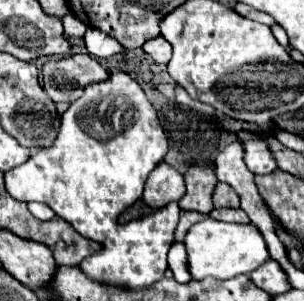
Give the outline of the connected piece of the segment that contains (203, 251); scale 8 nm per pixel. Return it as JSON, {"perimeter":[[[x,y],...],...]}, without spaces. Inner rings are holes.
{"perimeter":[[[204,218],[186,232],[182,244],[186,246],[188,272],[194,280],[204,280],[208,276],[226,280],[238,274],[250,274],[270,258],[264,238],[252,224],[228,224],[214,218]]]}

